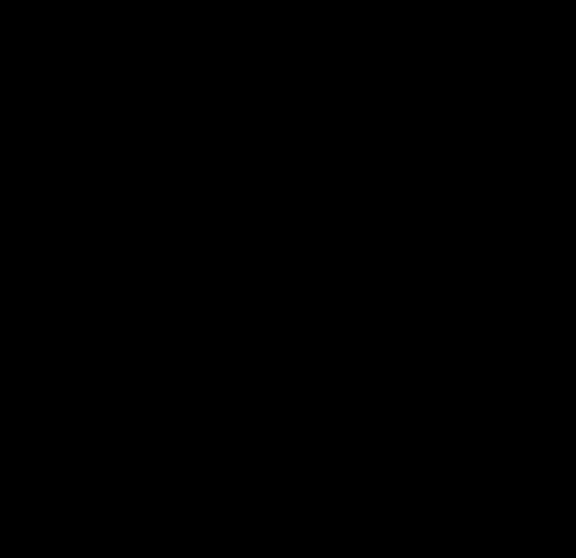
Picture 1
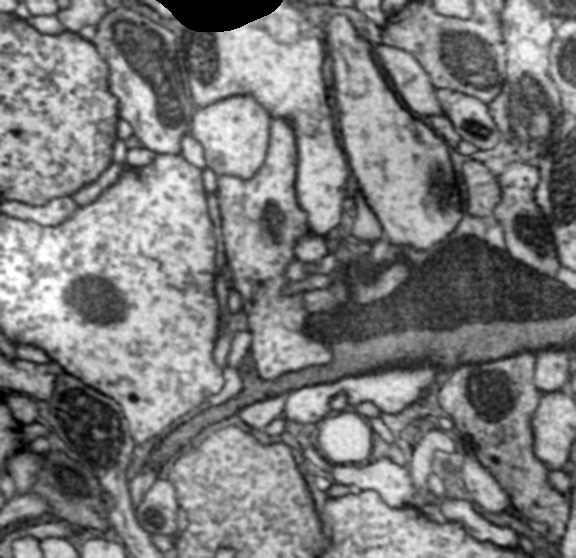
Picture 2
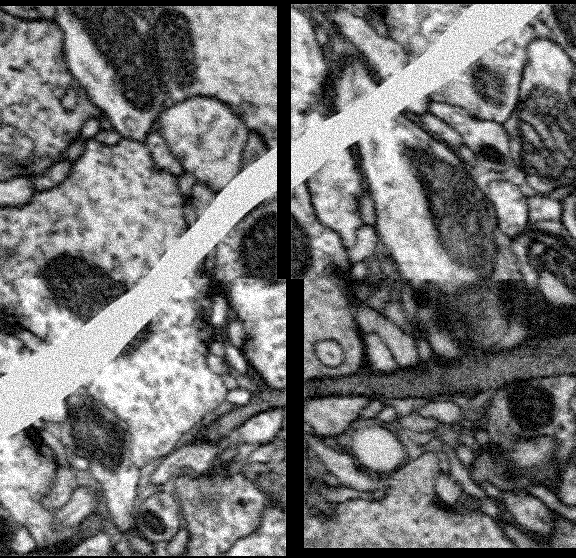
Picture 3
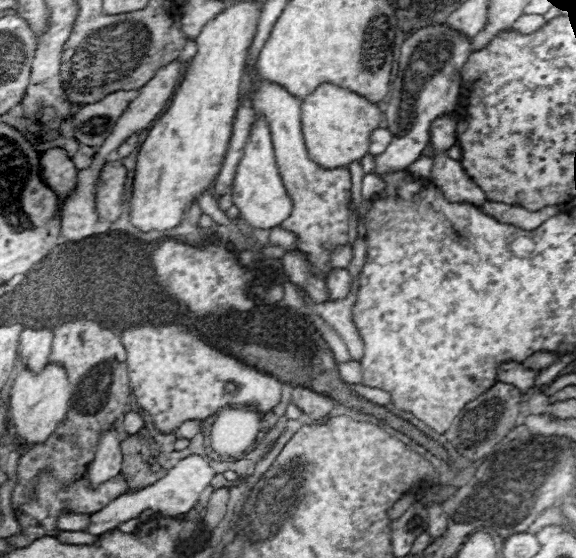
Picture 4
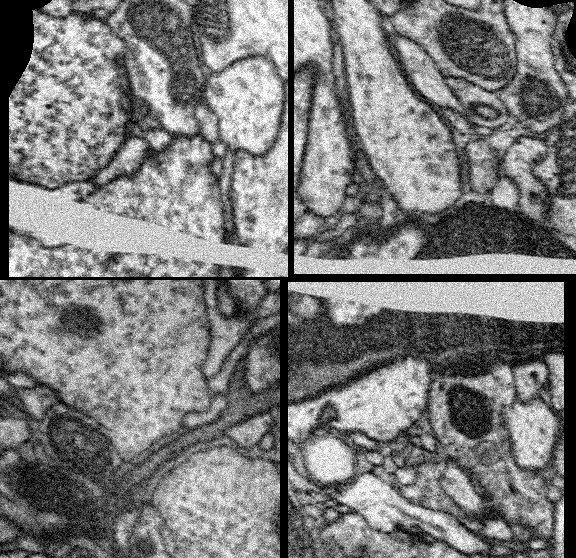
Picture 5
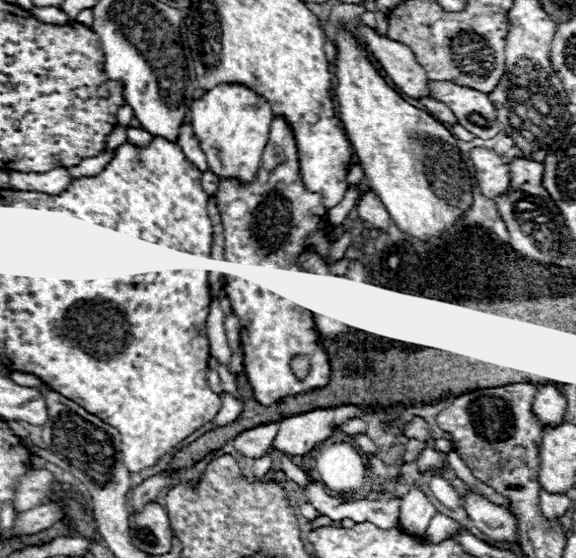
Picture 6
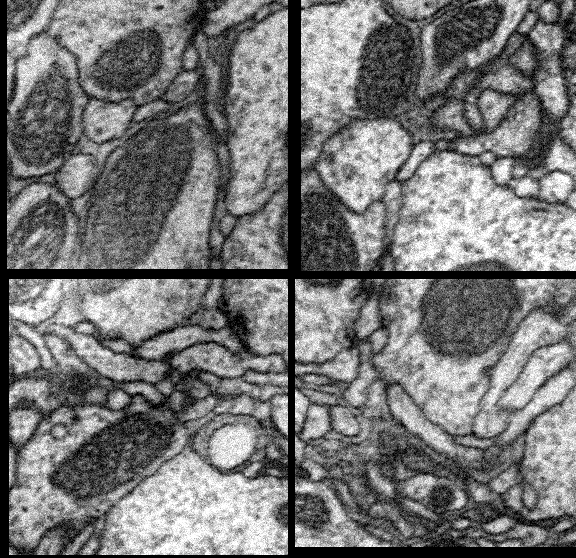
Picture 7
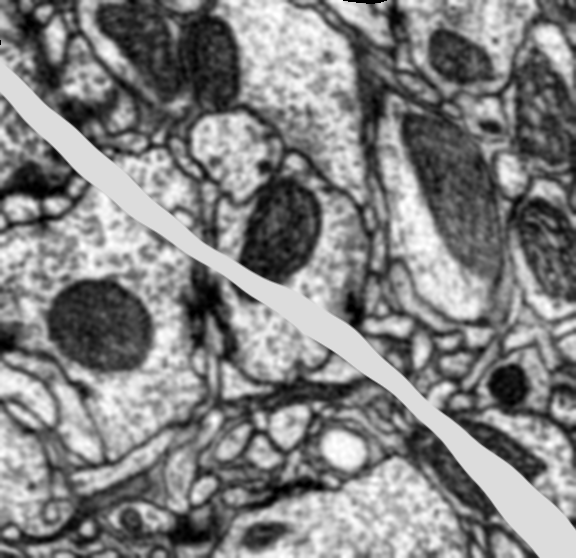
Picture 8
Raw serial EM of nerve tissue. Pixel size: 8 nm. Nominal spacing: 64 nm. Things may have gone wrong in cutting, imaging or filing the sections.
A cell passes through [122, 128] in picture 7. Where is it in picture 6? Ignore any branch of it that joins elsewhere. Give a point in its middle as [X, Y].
[466, 101]

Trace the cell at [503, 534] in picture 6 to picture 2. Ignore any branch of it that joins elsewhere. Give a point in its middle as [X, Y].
[482, 487]

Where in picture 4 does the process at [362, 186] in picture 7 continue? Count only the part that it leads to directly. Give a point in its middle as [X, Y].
[336, 125]

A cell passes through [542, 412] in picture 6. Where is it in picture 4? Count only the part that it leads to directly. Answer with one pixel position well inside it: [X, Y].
[34, 345]

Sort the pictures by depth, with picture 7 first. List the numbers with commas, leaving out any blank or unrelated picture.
7, 8, 3, 6, 2, 5, 4

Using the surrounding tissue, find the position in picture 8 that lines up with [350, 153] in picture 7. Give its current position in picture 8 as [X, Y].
[248, 149]

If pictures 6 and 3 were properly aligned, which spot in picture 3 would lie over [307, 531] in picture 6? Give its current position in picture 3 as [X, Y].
[339, 503]

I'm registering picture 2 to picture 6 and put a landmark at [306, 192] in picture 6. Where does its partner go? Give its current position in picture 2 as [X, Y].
[303, 208]

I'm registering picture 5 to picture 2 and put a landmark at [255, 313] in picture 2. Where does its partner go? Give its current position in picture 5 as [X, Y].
[244, 326]

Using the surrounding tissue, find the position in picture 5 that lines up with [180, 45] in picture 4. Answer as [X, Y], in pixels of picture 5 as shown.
[402, 29]

